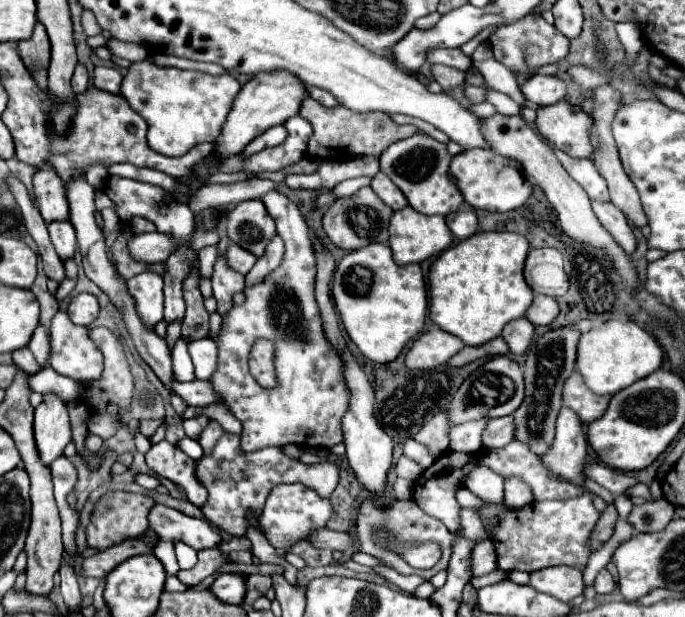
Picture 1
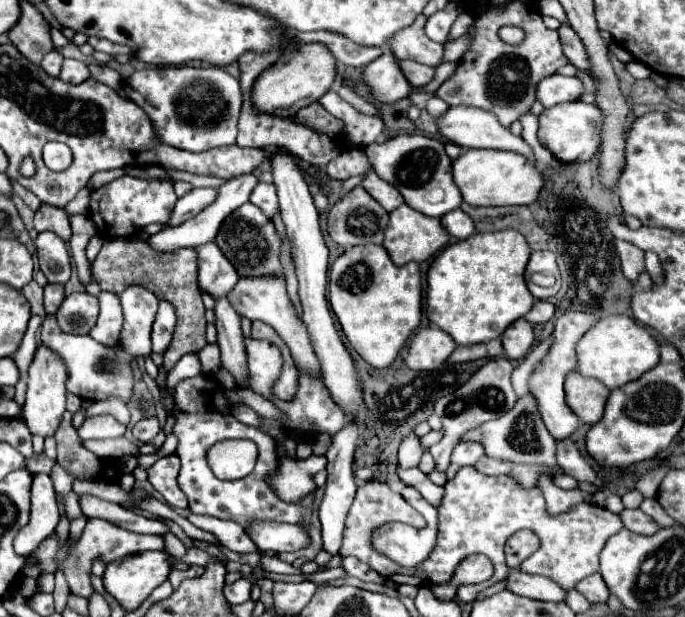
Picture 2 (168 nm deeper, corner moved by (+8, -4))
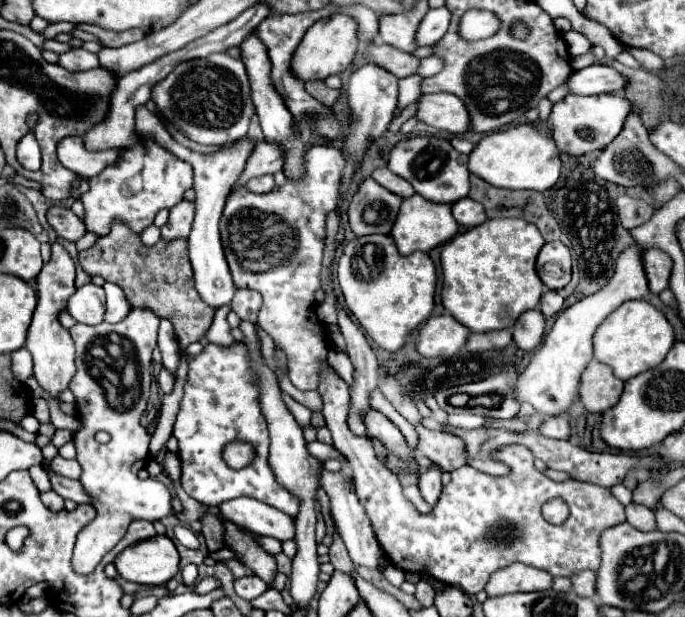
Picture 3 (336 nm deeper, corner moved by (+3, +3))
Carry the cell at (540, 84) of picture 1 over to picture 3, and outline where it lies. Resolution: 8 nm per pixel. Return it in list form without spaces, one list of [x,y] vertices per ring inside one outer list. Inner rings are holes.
[[[590,65],[580,71],[574,71],[568,79],[570,93],[578,95],[600,95],[600,93],[614,93],[626,87],[626,77],[622,77],[614,67],[606,65]]]

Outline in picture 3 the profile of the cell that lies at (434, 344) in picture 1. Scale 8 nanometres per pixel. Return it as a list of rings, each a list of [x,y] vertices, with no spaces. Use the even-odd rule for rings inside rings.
[[[448,313],[430,317],[420,329],[418,353],[424,357],[452,357],[464,347],[468,333],[470,331]]]

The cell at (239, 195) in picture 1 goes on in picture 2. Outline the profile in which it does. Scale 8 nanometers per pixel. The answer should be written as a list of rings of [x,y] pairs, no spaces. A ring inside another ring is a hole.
[[[193,188],[183,198],[177,200],[173,214],[171,214],[171,220],[169,220],[169,226],[177,226],[177,224],[193,218],[203,208],[207,208],[215,198],[217,198],[215,188]]]

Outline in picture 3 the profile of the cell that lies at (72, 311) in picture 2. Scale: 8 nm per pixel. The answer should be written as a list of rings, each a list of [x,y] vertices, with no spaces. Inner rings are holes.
[[[88,283],[76,289],[76,293],[68,301],[68,313],[78,321],[86,325],[98,325],[104,321],[106,313],[106,297],[104,289]]]

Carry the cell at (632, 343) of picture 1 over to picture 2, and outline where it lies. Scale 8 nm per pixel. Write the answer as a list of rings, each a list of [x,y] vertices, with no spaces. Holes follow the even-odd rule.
[[[609,316],[599,320],[589,328],[577,342],[577,372],[585,378],[595,378],[603,382],[609,390],[619,388],[637,376],[645,374],[659,362],[657,340],[647,332],[647,328],[637,326],[629,316]]]

